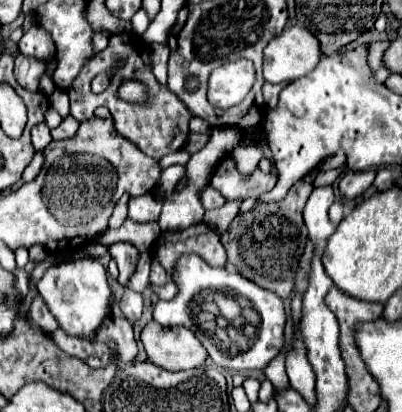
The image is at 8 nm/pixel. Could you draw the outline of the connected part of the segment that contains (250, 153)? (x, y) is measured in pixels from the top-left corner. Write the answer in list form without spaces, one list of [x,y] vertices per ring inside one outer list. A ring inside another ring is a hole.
[[[237,145],[233,151],[231,151],[231,157],[235,161],[237,167],[241,167],[241,173],[243,175],[251,175],[251,171],[257,167],[259,159],[263,157],[263,151],[261,147],[245,147],[245,145]]]

